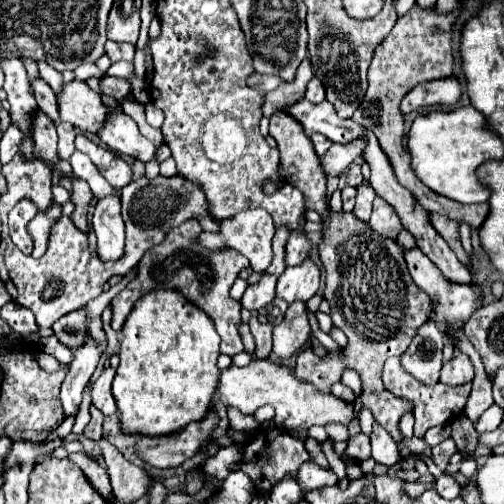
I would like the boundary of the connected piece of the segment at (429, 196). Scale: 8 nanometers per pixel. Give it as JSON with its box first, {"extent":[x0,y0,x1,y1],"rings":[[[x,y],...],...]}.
{"extent":[352,6,488,228],"rings":[[[412,6],[408,14],[398,16],[394,28],[388,32],[388,36],[376,46],[372,64],[368,68],[368,90],[364,94],[364,100],[360,108],[354,112],[352,120],[358,124],[364,124],[372,128],[376,134],[382,150],[388,154],[394,172],[408,188],[414,192],[416,200],[428,210],[428,212],[438,212],[448,218],[454,218],[458,222],[466,222],[474,228],[480,228],[484,218],[488,216],[488,204],[476,204],[476,206],[464,206],[460,202],[454,202],[446,196],[440,196],[432,192],[428,186],[420,182],[416,172],[410,168],[410,154],[404,148],[404,114],[400,112],[400,100],[406,96],[408,90],[412,90],[416,84],[426,82],[426,80],[436,80],[452,74],[452,64],[454,64],[454,54],[452,54],[452,28],[460,16],[460,10],[448,12],[448,14],[438,14],[436,6],[432,8],[420,8]]]}

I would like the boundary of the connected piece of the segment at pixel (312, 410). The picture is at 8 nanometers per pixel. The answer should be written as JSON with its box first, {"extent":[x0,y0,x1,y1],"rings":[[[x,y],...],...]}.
{"extent":[212,360,354,430],"rings":[[[252,360],[248,366],[238,368],[238,366],[230,366],[226,370],[222,370],[222,380],[220,380],[220,388],[218,388],[218,396],[214,398],[212,406],[216,404],[216,400],[222,400],[224,406],[234,406],[244,414],[254,414],[260,406],[270,404],[276,410],[276,420],[280,422],[280,430],[294,430],[294,428],[310,428],[310,426],[326,426],[326,424],[342,424],[348,426],[354,420],[354,402],[346,402],[336,398],[332,392],[320,392],[318,388],[314,388],[312,384],[306,384],[302,380],[298,380],[294,376],[294,370],[282,362],[276,360]]]}

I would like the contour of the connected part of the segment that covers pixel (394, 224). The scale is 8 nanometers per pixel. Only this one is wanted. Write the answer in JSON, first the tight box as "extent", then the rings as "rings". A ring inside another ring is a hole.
{"extent":[368,198,402,238],"rings":[[[376,198],[374,200],[374,210],[372,210],[372,216],[370,216],[370,222],[368,222],[378,234],[384,234],[388,238],[396,238],[398,232],[402,230],[402,224],[398,220],[398,214],[396,210],[386,204],[382,198]]]}

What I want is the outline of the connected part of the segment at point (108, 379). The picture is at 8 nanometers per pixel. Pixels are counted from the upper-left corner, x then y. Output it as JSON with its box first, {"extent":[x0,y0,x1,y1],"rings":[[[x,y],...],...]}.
{"extent":[92,368,116,416],"rings":[[[114,368],[102,370],[102,374],[98,376],[98,380],[94,382],[94,388],[92,388],[92,404],[104,416],[116,414],[116,404],[112,400],[112,380],[114,380],[114,376],[116,376]]]}

